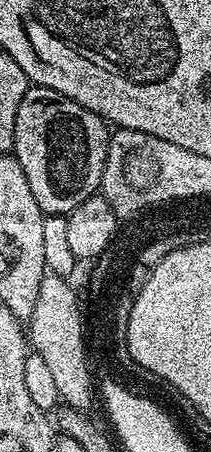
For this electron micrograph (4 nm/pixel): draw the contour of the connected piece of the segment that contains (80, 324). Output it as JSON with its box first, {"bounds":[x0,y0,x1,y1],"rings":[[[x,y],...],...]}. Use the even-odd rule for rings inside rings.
{"bounds":[30,274,94,412],"rings":[[[49,274],[38,289],[38,301],[30,320],[30,347],[40,354],[50,368],[60,399],[75,411],[87,412],[94,395],[94,372],[90,366],[90,352],[85,340],[85,316],[81,313],[76,291],[67,278]]]}

